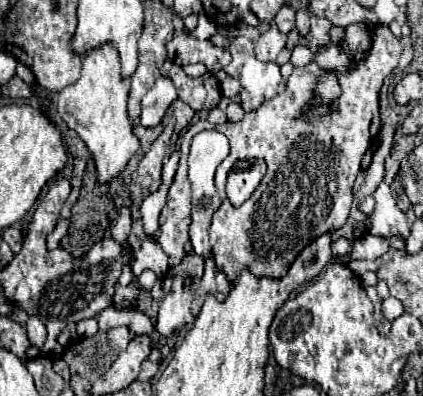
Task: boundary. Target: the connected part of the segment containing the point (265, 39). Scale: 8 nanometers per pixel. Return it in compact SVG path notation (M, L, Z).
M272 23L270 29L262 33L256 43L256 57L260 61L274 61L284 47L286 47L286 35L280 33L278 27Z

